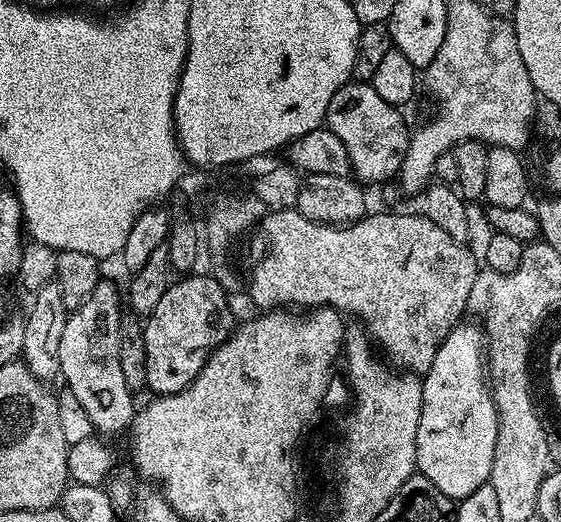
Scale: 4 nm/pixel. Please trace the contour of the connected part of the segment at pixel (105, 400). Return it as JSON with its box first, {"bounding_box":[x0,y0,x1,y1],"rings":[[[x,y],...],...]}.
{"bounding_box":[59,281,135,435],"rings":[[[108,281],[95,285],[95,293],[83,305],[69,311],[67,325],[63,325],[63,337],[59,341],[60,378],[65,379],[64,386],[71,393],[75,393],[79,405],[91,417],[91,425],[98,432],[106,431],[113,435],[116,431],[124,432],[132,423],[135,414],[133,407],[134,392],[127,389],[127,381],[123,381],[123,369],[119,365],[119,341],[121,340],[121,316],[123,314],[123,299],[117,296],[117,287]]]}

